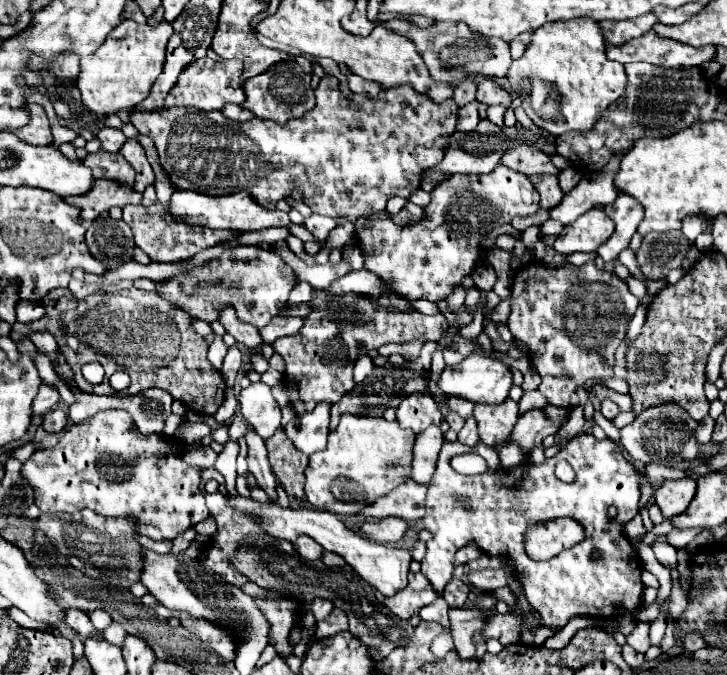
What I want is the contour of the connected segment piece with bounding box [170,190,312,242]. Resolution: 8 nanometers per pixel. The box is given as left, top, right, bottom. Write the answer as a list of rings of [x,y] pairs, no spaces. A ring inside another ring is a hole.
[[[176,190],[170,200],[170,212],[172,216],[176,216],[176,220],[188,220],[188,224],[196,224],[202,228],[236,228],[238,232],[250,232],[250,230],[262,230],[262,228],[276,226],[276,228],[288,228],[290,233],[303,242],[312,240],[312,234],[304,230],[303,226],[290,223],[286,212],[264,210],[248,196],[248,192],[236,192],[236,194],[226,194],[226,196],[206,196],[200,192]]]

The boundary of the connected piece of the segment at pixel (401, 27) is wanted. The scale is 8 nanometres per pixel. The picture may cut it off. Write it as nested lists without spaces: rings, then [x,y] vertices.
[[[394,18],[394,20],[386,22],[386,28],[394,30],[402,36],[408,36],[416,44],[418,54],[428,62],[430,76],[436,82],[456,84],[456,82],[468,78],[472,74],[486,74],[486,76],[502,78],[502,76],[506,76],[510,62],[512,62],[508,44],[504,44],[504,40],[472,34],[472,30],[466,24],[444,22],[444,24],[432,24],[432,26],[420,28],[408,20]]]

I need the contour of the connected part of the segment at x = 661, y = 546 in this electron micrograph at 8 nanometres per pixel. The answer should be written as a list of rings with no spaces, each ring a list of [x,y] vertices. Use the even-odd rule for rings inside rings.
[[[654,542],[654,544],[652,544],[652,550],[654,550],[658,562],[660,562],[662,566],[666,566],[668,570],[674,570],[674,568],[678,566],[676,548],[672,548],[670,544],[666,544],[666,542]]]

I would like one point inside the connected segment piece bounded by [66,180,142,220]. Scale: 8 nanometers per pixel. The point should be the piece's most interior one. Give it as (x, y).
(104, 194)

